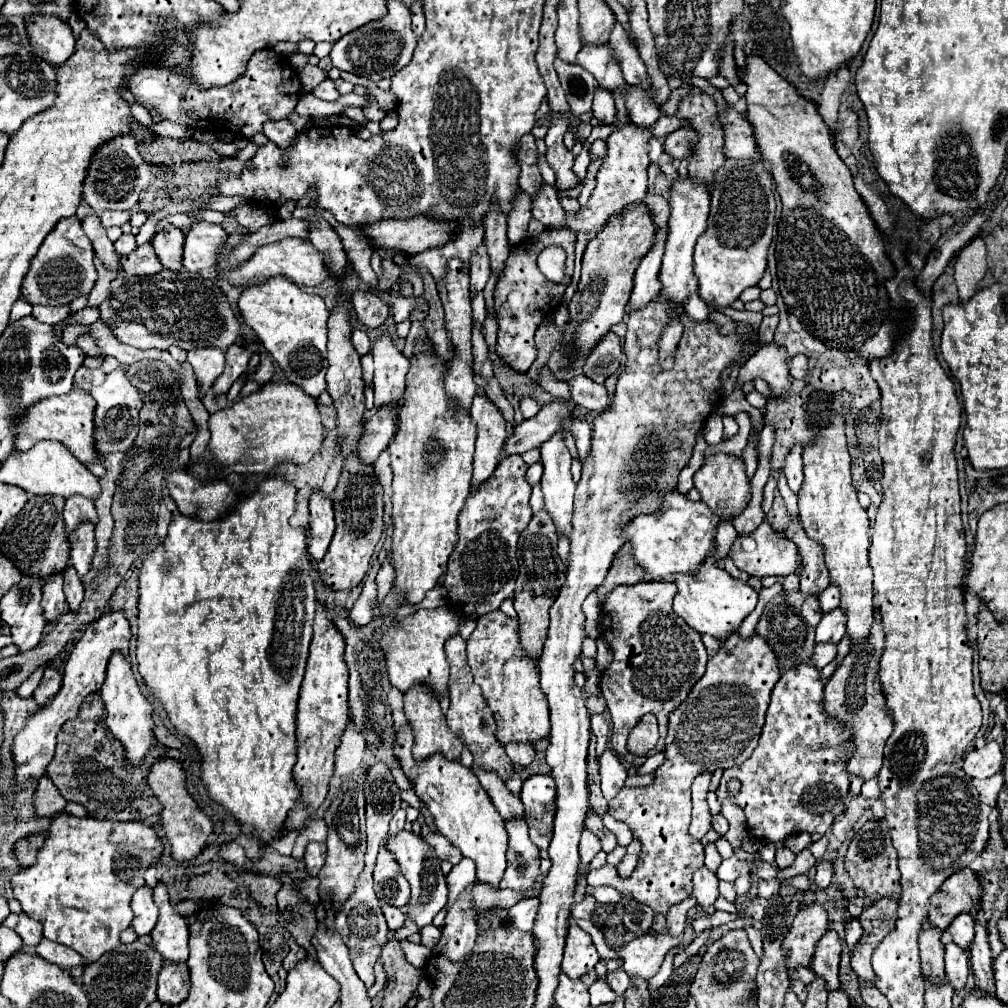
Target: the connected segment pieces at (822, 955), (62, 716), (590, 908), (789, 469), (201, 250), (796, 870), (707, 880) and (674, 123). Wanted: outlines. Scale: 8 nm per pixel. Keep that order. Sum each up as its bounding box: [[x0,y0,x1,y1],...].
[[812,930,842,990],[12,612,130,780],[572,896,596,920],[782,446,802,494],[182,222,226,272],[778,850,816,878],[692,866,718,908],[648,114,686,138]]

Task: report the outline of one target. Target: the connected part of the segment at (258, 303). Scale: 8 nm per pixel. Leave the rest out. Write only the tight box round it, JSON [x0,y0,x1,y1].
[238,278,329,398]

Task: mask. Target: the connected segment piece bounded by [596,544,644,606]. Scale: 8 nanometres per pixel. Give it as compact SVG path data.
M624 544L614 560L612 560L612 566L604 578L604 584L600 584L600 588L596 588L596 594L598 594L598 600L600 600L600 606L606 602L608 594L620 586L620 584L636 584L642 580L642 574L644 570L636 564L632 552L630 552L630 544Z

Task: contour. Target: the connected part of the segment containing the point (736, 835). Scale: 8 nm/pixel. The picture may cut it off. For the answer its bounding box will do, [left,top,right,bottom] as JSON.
[722,802,746,848]

